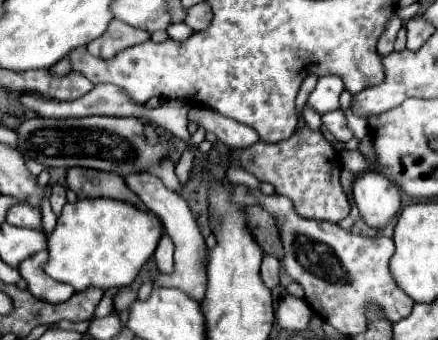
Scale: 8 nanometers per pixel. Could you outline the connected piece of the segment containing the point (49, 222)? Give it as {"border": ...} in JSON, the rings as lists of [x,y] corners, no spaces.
{"border":[[[49,183],[46,186],[46,197],[44,197],[44,201],[42,202],[42,207],[41,207],[42,224],[46,235],[50,234],[53,231],[58,219],[58,217],[54,213],[52,213],[53,211],[51,209],[51,206],[49,206],[50,205],[49,198],[51,195],[52,187],[53,184],[51,183]]]}

